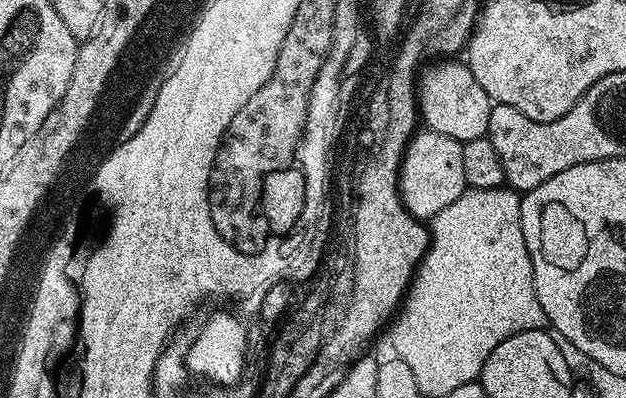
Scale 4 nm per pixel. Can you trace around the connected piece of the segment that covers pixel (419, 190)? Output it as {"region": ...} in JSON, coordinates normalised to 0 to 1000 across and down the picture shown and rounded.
{"region":[[[687,324],[665,327],[637,417],[637,492],[661,550],[688,555],[748,475],[743,422],[736,407],[738,372],[740,362],[724,344],[711,344],[711,334]]]}

